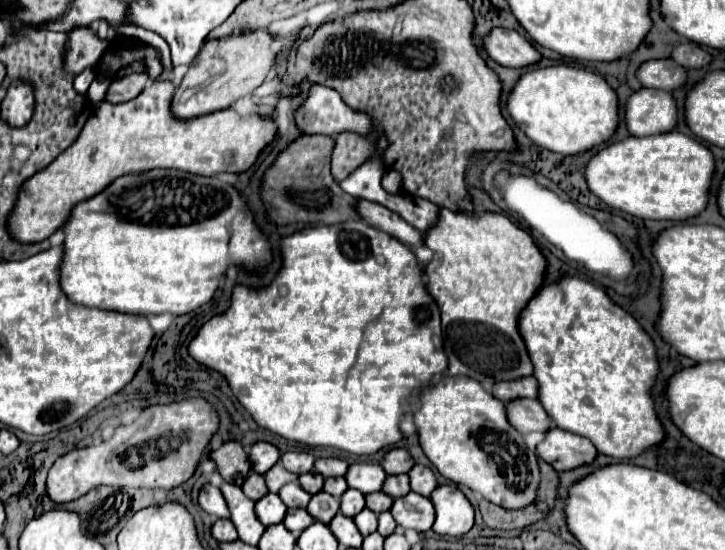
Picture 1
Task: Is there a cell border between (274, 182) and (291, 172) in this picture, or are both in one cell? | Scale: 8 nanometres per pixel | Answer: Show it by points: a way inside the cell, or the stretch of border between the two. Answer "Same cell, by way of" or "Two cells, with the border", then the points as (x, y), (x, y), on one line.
Same cell, by way of (282, 175)

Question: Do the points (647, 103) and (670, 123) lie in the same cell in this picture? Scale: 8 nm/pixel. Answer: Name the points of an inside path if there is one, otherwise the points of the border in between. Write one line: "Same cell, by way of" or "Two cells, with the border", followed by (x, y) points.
Same cell, by way of (649, 100)

